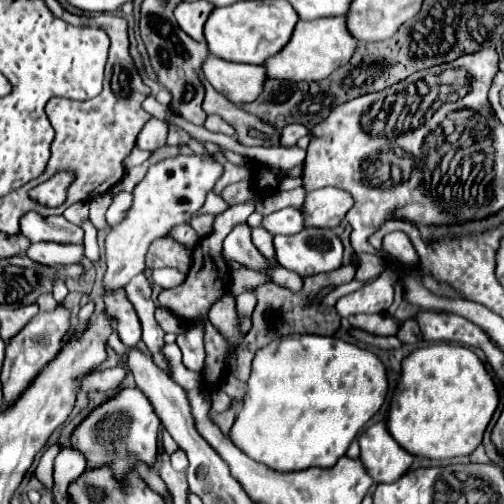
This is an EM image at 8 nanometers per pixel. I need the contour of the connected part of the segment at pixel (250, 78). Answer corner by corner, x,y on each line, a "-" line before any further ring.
212,55
204,61
202,73
208,79
208,83
234,105
254,101
260,95
262,85
266,81
262,65
230,63

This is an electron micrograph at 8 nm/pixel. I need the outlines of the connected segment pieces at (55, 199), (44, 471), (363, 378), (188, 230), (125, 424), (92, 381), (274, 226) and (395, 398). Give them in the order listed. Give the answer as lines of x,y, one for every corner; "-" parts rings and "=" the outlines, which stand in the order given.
60,171
58,175
50,177
48,181
40,183
38,187
34,187
30,191
30,198
42,205
48,205
48,207
58,207
66,199
66,187
70,181
72,181
72,175
66,171
=
50,445
46,451
44,451
44,455
40,457
40,463
38,463
38,467
36,467
36,477
38,477
38,481
44,485
44,487
48,487
48,489
52,489
54,487
54,481
52,481
52,465
54,465
54,459
56,459
56,455
62,451
62,445
=
282,337
256,353
248,379
248,391
230,429
230,439
248,457
262,461
274,471
300,471
314,465
332,467
340,457
344,457
364,423
370,421
370,417
382,407
386,391
386,369
374,353
334,337
=
178,225
178,227
174,227
174,229
170,231
170,235
176,237
178,242
190,247
194,247
198,241
200,241
198,233
196,233
190,225
=
126,387
114,399
94,409
82,425
72,435
72,447
86,453
88,467
110,467
116,477
126,475
134,469
134,461
144,461
148,465
156,463
156,449
158,449
158,429
160,419
156,417
152,405
146,401
146,395
140,389
=
116,366
111,369
98,369
82,379
82,391
108,391
118,389
126,379
127,371
=
286,207
280,211
274,211
262,219
262,227
274,235
294,235
304,229
304,215
300,209
=
434,343
412,351
402,359
400,379
390,397
390,407
386,411
388,433
398,441
402,449
412,455
422,455
428,459
448,459
470,455
480,443
486,425
490,423
498,407
498,389
488,375
484,363
466,347

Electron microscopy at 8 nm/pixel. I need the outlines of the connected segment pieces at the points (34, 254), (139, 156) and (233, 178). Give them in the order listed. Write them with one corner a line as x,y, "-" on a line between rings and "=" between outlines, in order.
32,243
26,255
42,265
68,265
68,263
78,263
82,259
84,247
58,245
58,243
=
134,147
134,149
132,149
132,153
126,157
124,165
126,165
126,169
130,169
130,167
134,167
134,165
140,165
140,163
144,163
148,157
150,157
150,151
142,151
142,149
=
222,153
215,154
214,158
224,166
223,178
217,182
214,189
215,193
220,194
227,185
233,182
251,179
250,171
247,168
238,165
229,165

